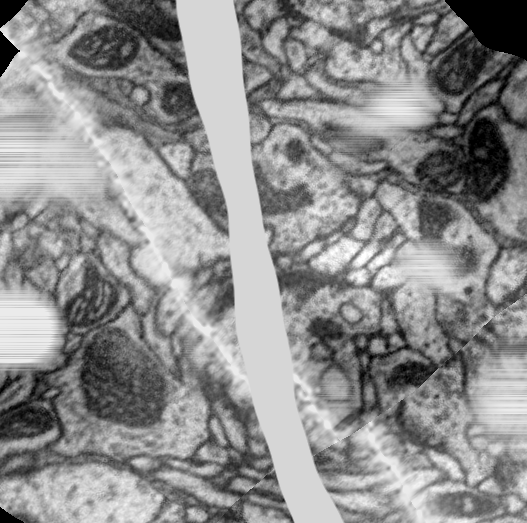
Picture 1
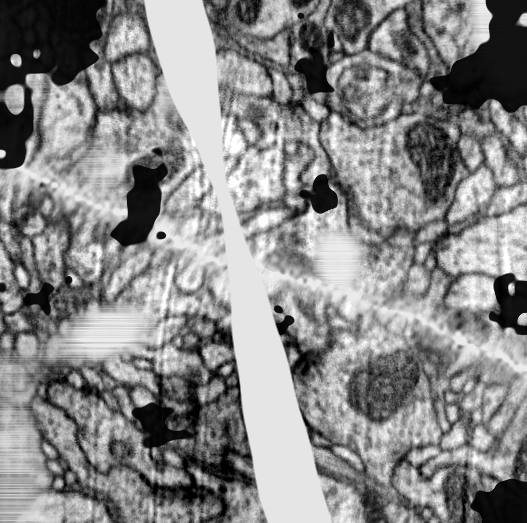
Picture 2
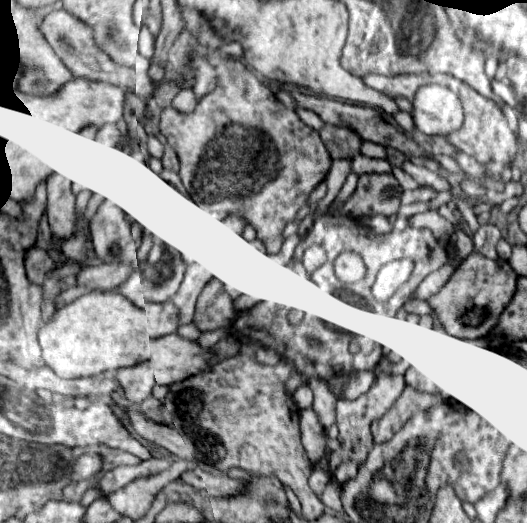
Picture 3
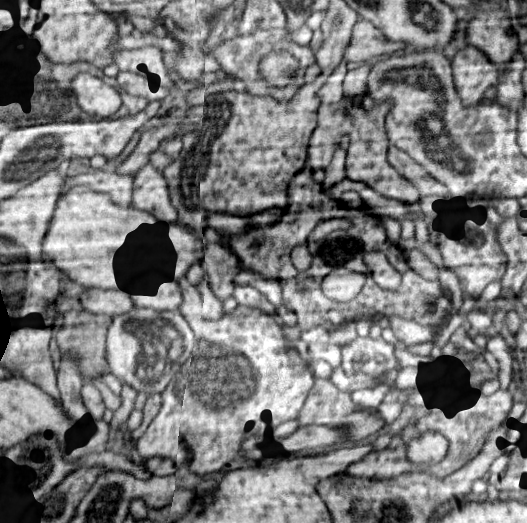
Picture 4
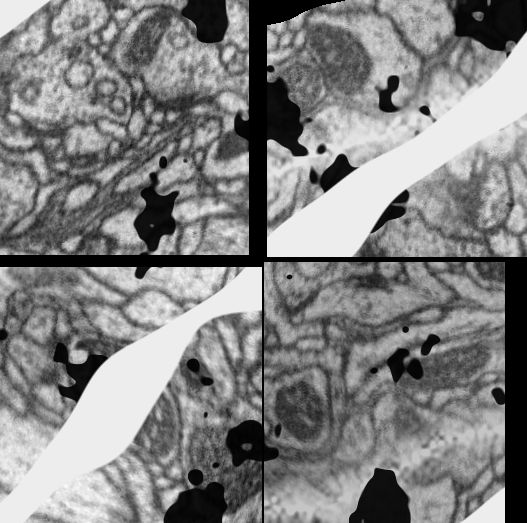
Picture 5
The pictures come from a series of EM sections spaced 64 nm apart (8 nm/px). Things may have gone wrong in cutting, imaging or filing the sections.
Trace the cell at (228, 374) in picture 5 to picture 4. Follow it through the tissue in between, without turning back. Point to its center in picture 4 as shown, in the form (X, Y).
(222, 266)

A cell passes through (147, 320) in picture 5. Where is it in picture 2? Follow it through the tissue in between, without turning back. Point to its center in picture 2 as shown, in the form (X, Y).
(478, 292)

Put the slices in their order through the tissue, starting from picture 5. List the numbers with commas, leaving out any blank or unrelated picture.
5, 1, 3, 4, 2

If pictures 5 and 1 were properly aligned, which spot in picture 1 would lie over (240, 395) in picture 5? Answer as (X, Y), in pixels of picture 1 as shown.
(172, 343)

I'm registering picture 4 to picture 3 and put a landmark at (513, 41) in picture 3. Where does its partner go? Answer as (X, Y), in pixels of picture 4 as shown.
(498, 519)

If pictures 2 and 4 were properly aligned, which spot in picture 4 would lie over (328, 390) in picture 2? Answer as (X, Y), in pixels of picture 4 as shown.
(269, 383)

